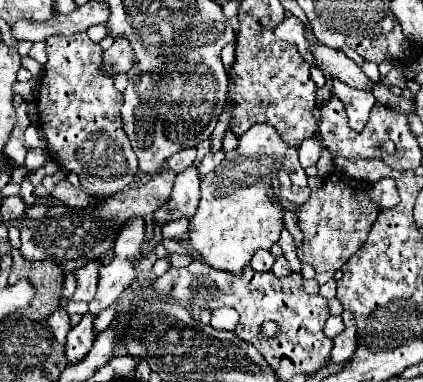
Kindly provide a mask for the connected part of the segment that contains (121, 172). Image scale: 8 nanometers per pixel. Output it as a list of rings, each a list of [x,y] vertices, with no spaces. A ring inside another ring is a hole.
[[[86,33],[76,35],[50,35],[46,39],[48,63],[46,73],[40,83],[38,93],[38,123],[42,127],[46,149],[50,157],[66,171],[74,171],[80,177],[82,187],[98,197],[110,197],[116,191],[128,189],[138,173],[138,159],[130,147],[130,139],[124,133],[124,121],[120,117],[120,107],[124,95],[114,87],[114,77],[104,71],[102,49],[98,43],[90,41]]]

